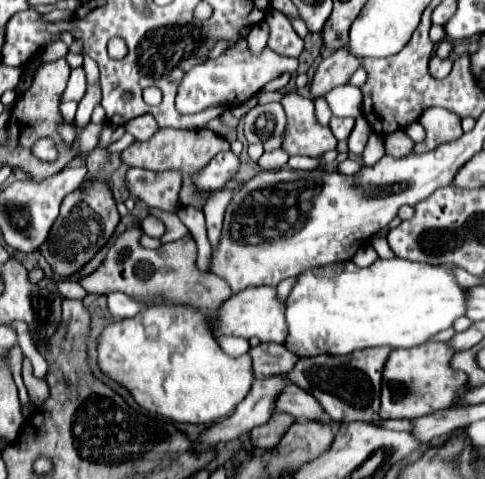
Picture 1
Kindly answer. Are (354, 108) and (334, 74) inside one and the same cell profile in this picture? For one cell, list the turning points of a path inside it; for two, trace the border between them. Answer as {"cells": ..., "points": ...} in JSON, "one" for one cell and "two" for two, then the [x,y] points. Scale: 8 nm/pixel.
{"cells":"two","points":[[325,98],[327,95],[329,95],[331,91],[333,91],[334,88],[349,84]]}

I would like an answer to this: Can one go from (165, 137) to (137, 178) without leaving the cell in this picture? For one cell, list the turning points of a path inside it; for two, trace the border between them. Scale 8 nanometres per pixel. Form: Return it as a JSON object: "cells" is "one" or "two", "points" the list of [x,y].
{"cells":"two","points":[[129,167],[138,167],[158,172],[170,170],[179,170],[180,172],[182,172],[183,184],[179,195],[181,206]]}

